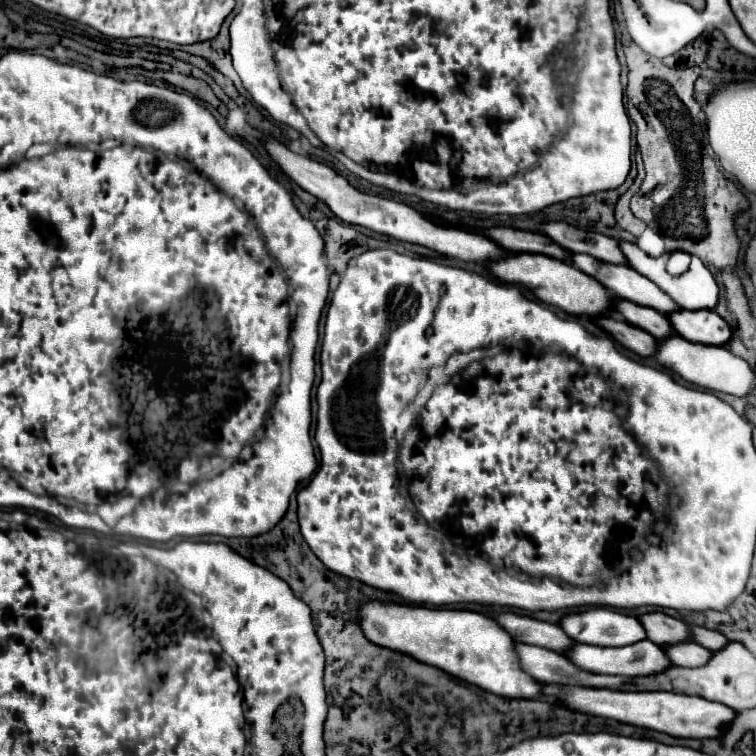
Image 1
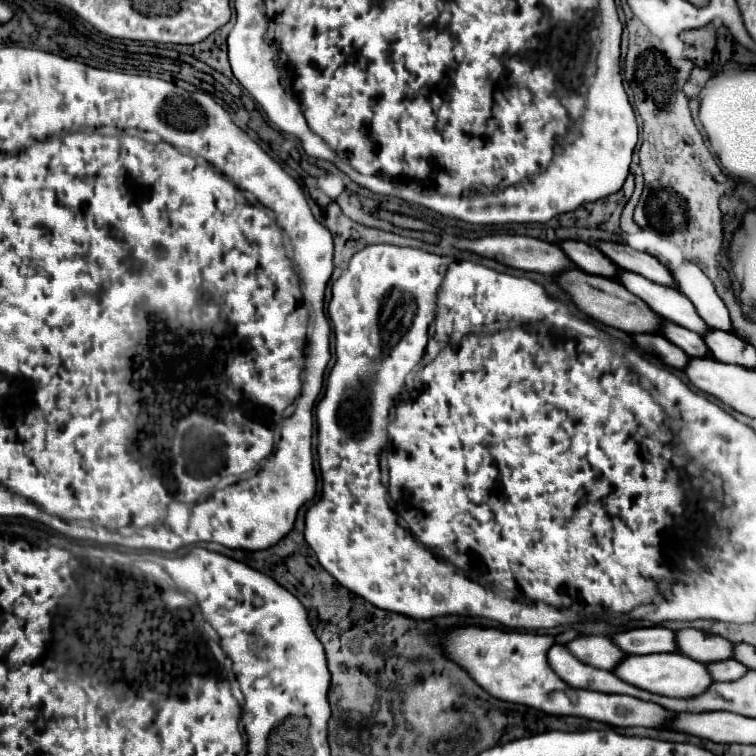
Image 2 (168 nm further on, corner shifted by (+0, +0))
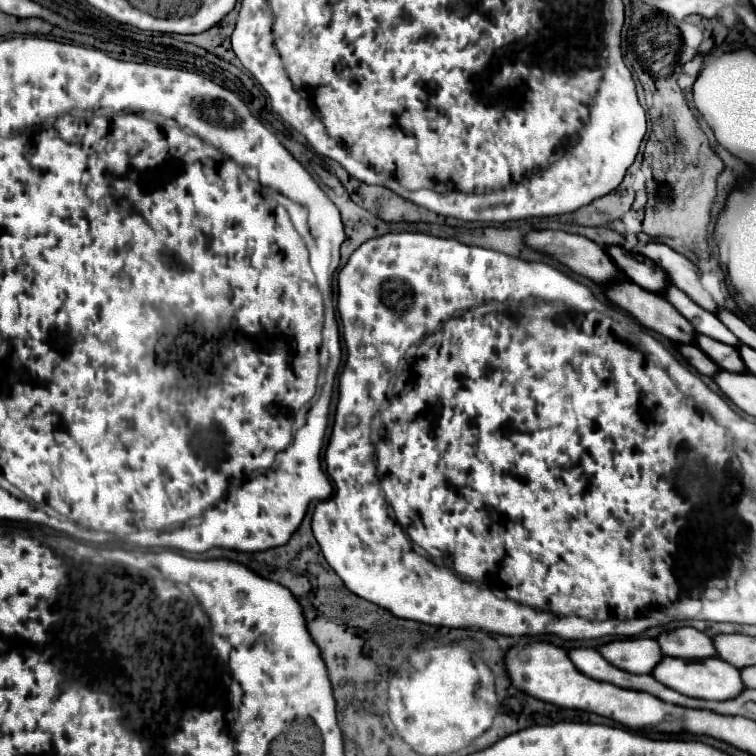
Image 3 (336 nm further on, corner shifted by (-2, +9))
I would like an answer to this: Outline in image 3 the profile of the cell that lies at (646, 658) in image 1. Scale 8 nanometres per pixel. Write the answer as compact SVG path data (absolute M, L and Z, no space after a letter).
M664 655L660 663L652 669L652 677L660 681L666 687L672 687L674 691L696 697L696 699L712 699L712 701L724 701L732 699L732 695L738 695L744 689L744 683L740 679L740 671L720 657L708 657L700 661L690 661L690 659L680 659L680 657L668 657Z

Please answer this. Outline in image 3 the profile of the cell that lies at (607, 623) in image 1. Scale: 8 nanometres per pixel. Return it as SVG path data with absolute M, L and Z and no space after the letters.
M678 627L668 633L660 633L656 641L660 645L660 651L672 657L706 659L716 655L712 647L712 639L694 627Z

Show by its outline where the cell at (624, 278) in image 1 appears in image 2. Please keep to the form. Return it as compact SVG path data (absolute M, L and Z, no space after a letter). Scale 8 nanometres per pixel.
M624 270L618 276L618 282L624 284L636 296L640 296L664 320L684 326L692 332L698 332L700 336L706 336L706 332L708 332L706 322L698 316L694 304L686 296L682 296L678 290L654 284L654 282L642 278L634 272L628 272L628 270Z

